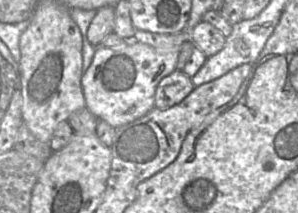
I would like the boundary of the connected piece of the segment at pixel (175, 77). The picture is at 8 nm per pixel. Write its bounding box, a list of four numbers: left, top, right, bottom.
[154,70,193,108]

